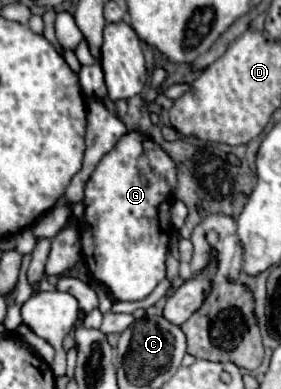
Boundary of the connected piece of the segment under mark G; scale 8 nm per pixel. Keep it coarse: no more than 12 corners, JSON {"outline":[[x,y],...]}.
{"outline":[[129,132],[85,186],[83,252],[113,300],[165,278],[173,160]]}

